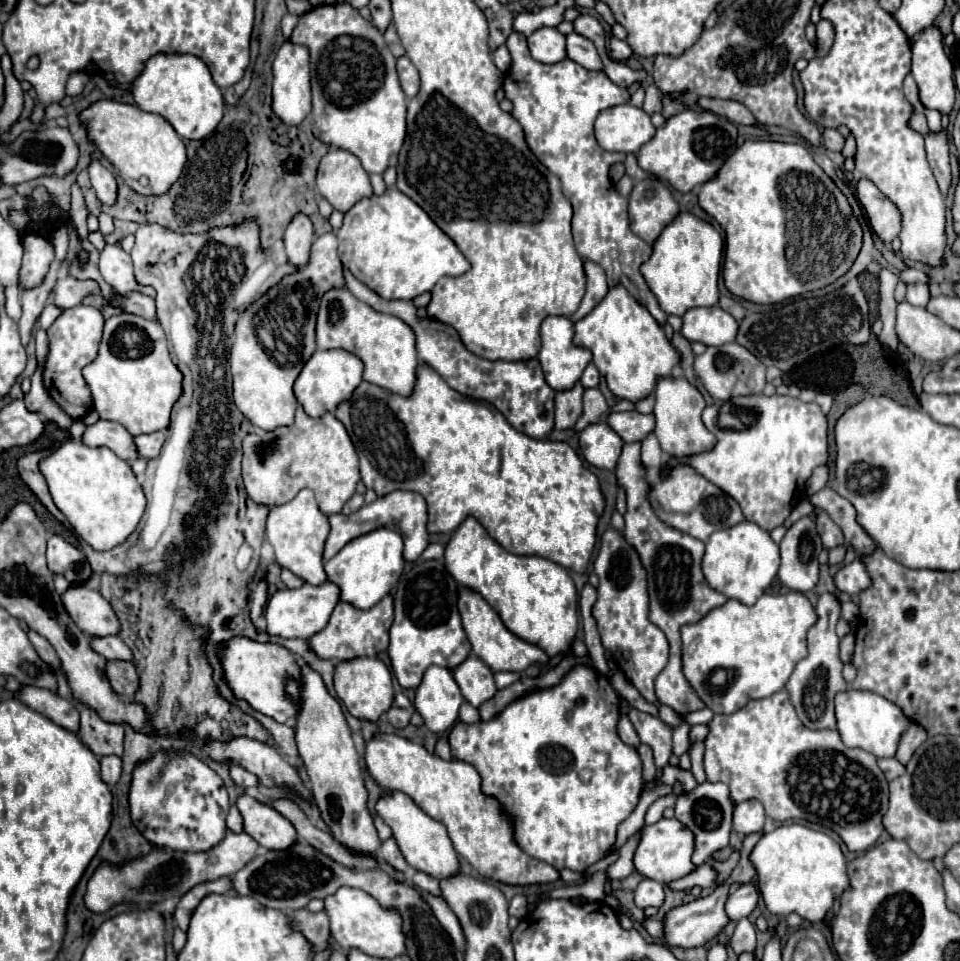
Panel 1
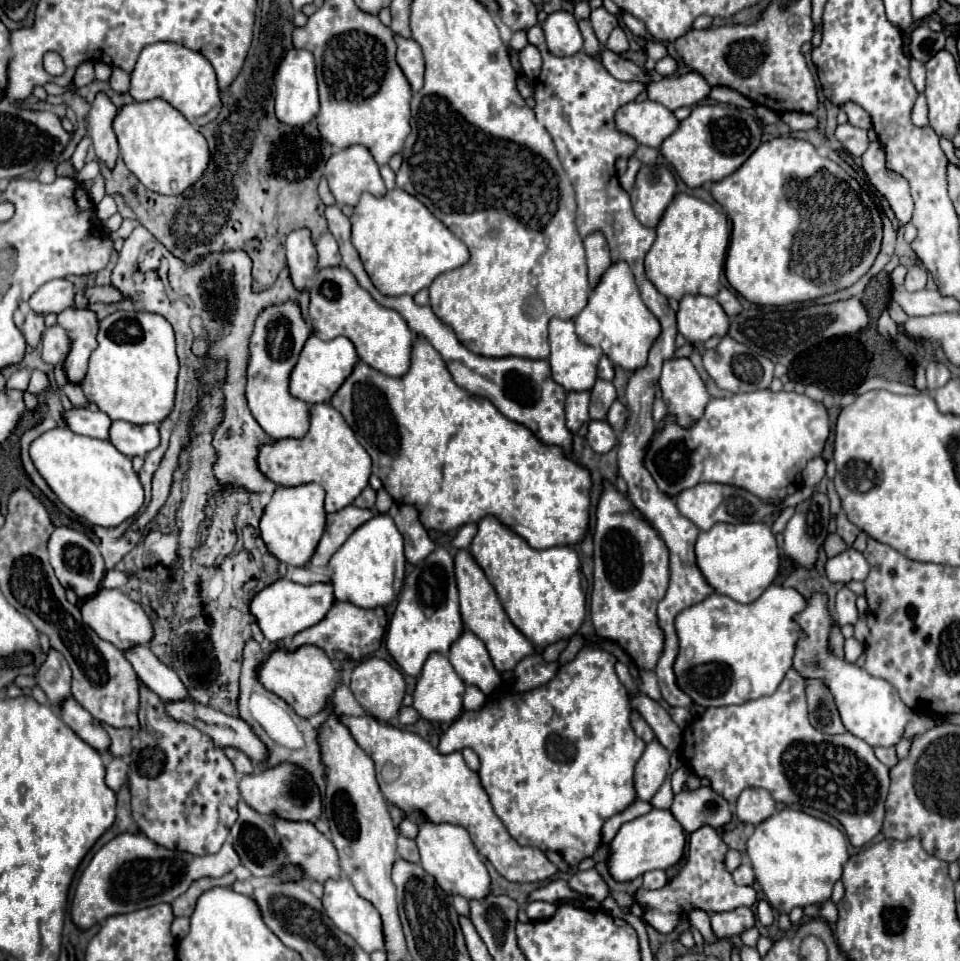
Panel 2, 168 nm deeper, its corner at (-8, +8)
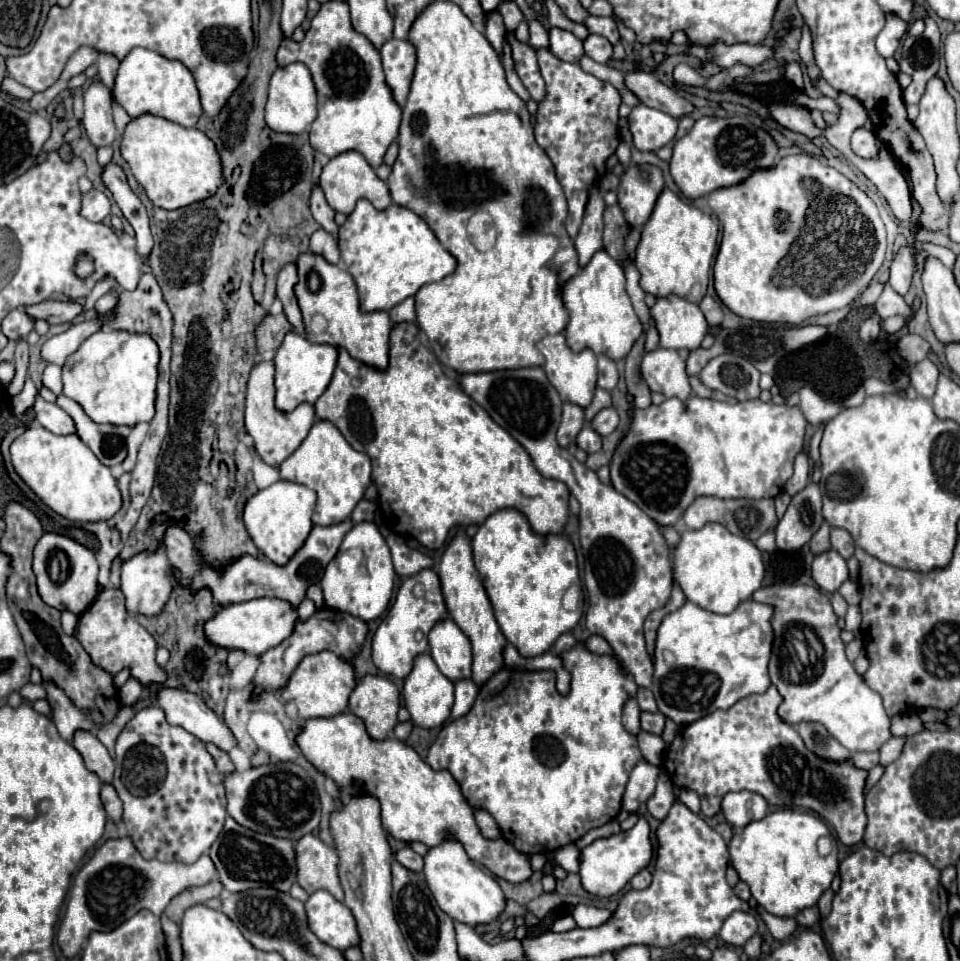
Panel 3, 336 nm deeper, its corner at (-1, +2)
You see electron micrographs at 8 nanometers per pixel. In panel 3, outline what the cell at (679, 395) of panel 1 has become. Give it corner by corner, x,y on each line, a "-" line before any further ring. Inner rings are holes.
656,348
652,352
646,352
644,360
642,360
642,378
652,392
662,392
666,398
676,396
680,400
686,400
692,392
692,388
688,384
688,376
686,376
686,364
676,350

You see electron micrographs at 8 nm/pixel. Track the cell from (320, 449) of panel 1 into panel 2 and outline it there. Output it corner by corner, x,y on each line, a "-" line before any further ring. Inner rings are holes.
329,404
311,406
311,426
303,438
283,438
259,446
257,466
265,478
277,486
301,486
307,482
321,484
327,492
324,508
327,512
337,512
349,506
369,484
371,458
367,450
357,442
353,430
341,418
341,414

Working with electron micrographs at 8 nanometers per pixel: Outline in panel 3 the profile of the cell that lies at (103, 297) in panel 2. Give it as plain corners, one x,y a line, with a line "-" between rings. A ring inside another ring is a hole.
40,302
32,306
24,306
24,312
30,318
42,318
48,324
62,324
62,322
72,322
80,312
82,306
76,302

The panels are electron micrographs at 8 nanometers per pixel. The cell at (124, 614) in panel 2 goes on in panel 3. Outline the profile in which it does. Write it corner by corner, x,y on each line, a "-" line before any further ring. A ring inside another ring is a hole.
102,590
94,604
78,618
74,636
80,640
90,660
94,660
94,664
98,664
104,672
118,674
120,670
130,668
130,676
146,688
150,684
164,684
168,678
166,670
156,664
156,640
136,622
136,616
126,612
124,594
120,590

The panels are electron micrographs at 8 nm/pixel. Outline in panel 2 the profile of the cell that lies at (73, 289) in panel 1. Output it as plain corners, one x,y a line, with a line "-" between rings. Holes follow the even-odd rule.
55,278
49,280
31,296
29,306
39,314
49,312
59,314
61,310
73,306
73,302
75,302
75,286
67,278

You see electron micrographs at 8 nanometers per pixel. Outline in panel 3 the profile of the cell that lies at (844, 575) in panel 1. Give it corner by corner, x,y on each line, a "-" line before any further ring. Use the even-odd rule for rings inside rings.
822,552
812,562
812,578
820,590
832,594
836,592
844,580
848,580
848,566
846,560
834,552

